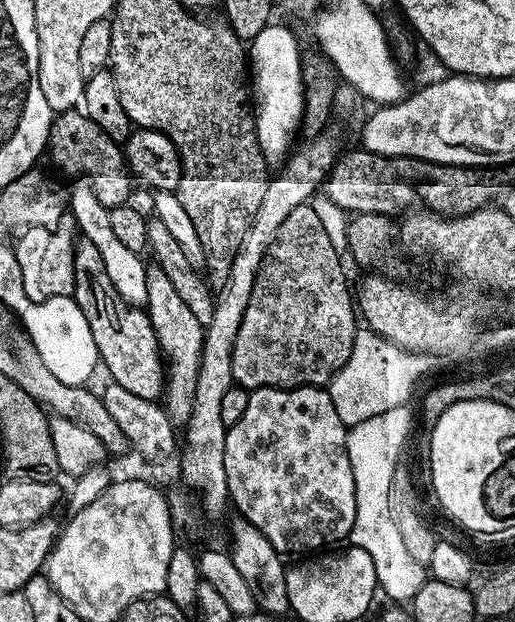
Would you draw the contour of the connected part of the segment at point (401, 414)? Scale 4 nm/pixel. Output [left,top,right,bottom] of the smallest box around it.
[347,406,425,601]

